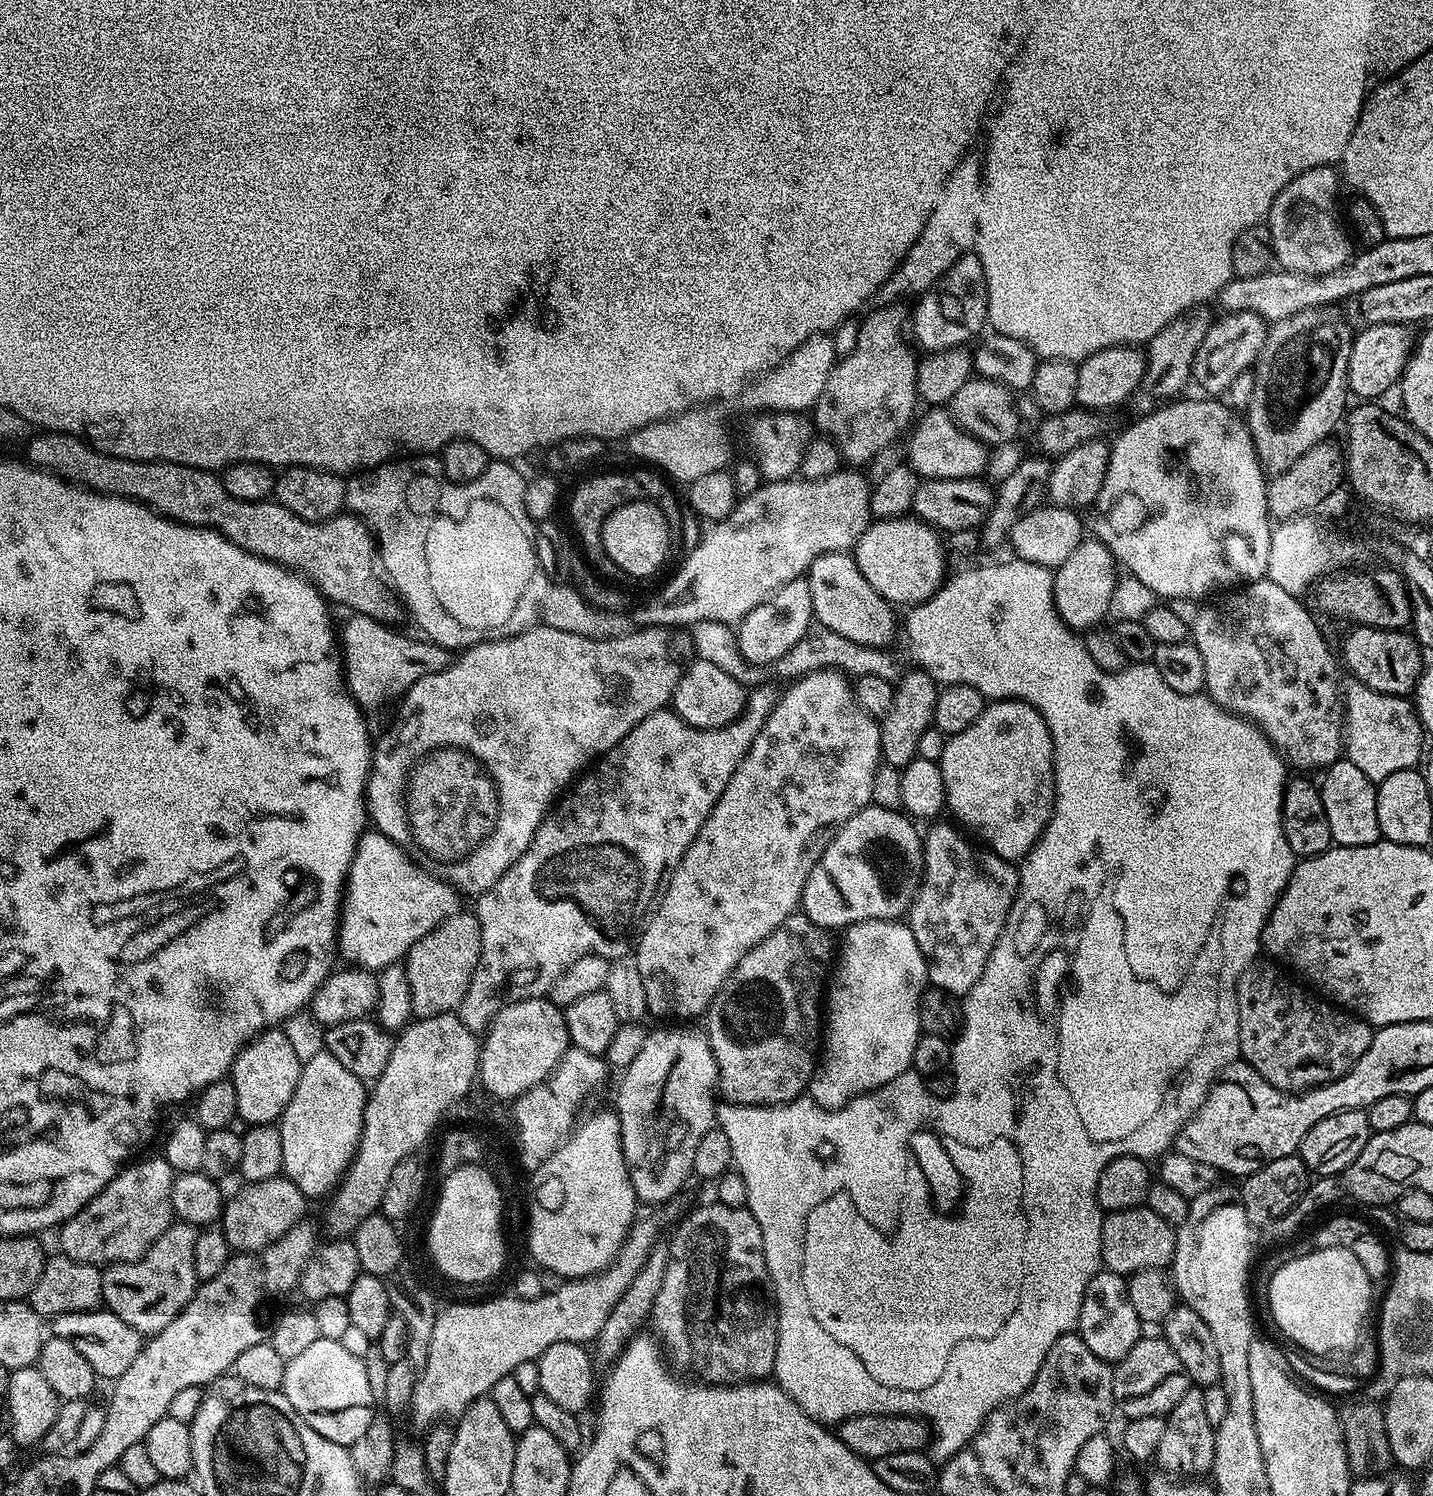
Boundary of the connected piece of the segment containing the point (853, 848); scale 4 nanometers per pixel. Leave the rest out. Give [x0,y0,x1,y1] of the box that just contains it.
[802,806,924,930]

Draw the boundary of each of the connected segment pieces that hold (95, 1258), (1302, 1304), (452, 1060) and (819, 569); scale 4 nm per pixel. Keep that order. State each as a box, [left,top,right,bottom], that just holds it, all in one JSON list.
[[59,1155,174,1266],[1267,1248,1374,1354],[324,1012,480,1237],[806,552,896,648]]

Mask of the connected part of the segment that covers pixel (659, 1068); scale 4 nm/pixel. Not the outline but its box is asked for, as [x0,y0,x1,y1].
[614,1026,718,1205]

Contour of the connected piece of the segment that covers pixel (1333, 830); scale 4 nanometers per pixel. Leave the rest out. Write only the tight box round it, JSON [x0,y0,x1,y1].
[1318,758,1382,848]

